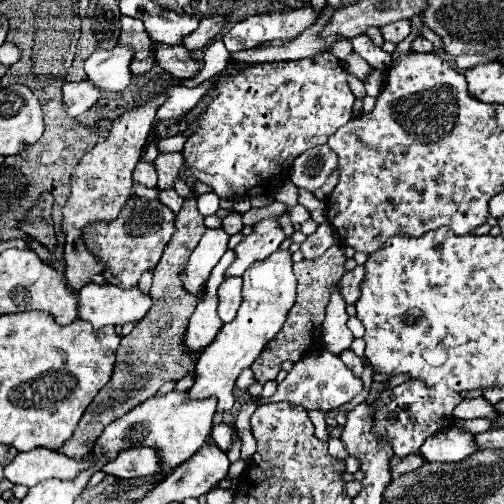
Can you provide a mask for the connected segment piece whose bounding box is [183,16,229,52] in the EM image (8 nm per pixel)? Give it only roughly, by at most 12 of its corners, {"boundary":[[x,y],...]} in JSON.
{"boundary":[[205,16],[199,28],[183,38],[189,52],[207,46],[229,16]]}

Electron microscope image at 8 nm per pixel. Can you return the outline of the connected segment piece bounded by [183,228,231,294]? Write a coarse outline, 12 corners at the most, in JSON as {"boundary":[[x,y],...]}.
{"boundary":[[207,228],[183,272],[189,292],[201,292],[231,236]]}

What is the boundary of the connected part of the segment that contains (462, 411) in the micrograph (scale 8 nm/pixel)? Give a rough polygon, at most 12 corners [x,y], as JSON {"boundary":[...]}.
{"boundary":[[481,398],[463,400],[455,418],[499,420],[493,404]]}

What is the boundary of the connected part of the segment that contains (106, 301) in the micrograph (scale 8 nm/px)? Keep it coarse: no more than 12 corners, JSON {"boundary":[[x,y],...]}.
{"boundary":[[87,284],[77,314],[95,328],[139,322],[151,298],[135,288]]}

